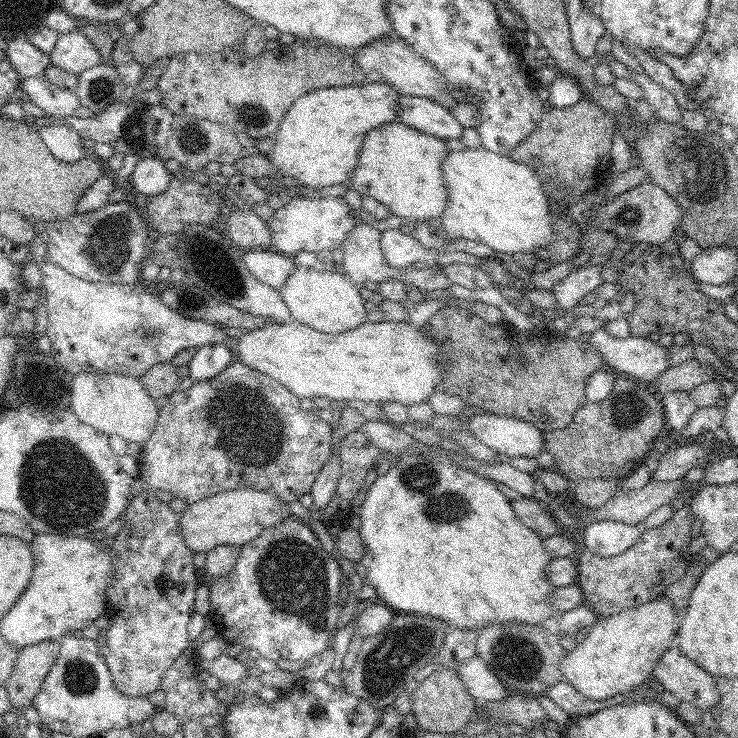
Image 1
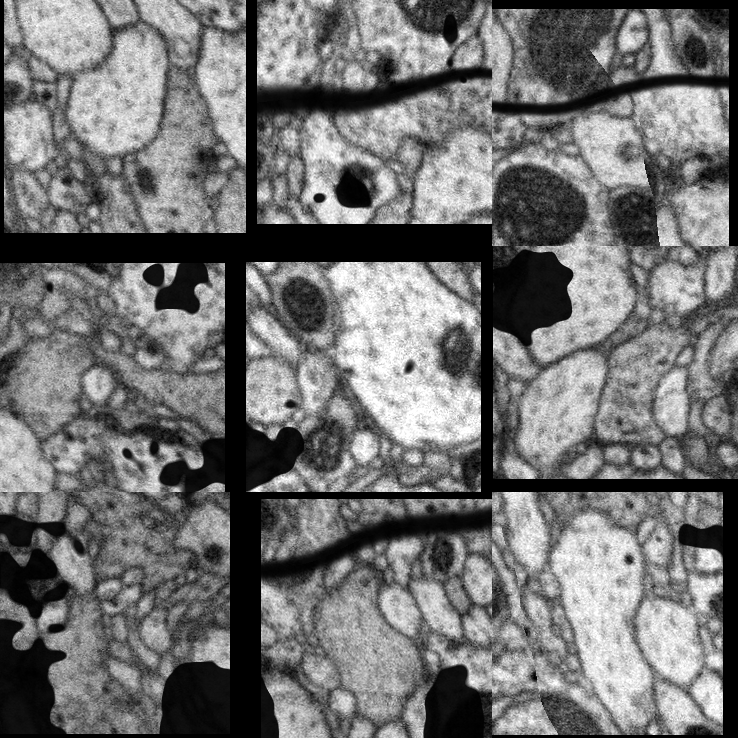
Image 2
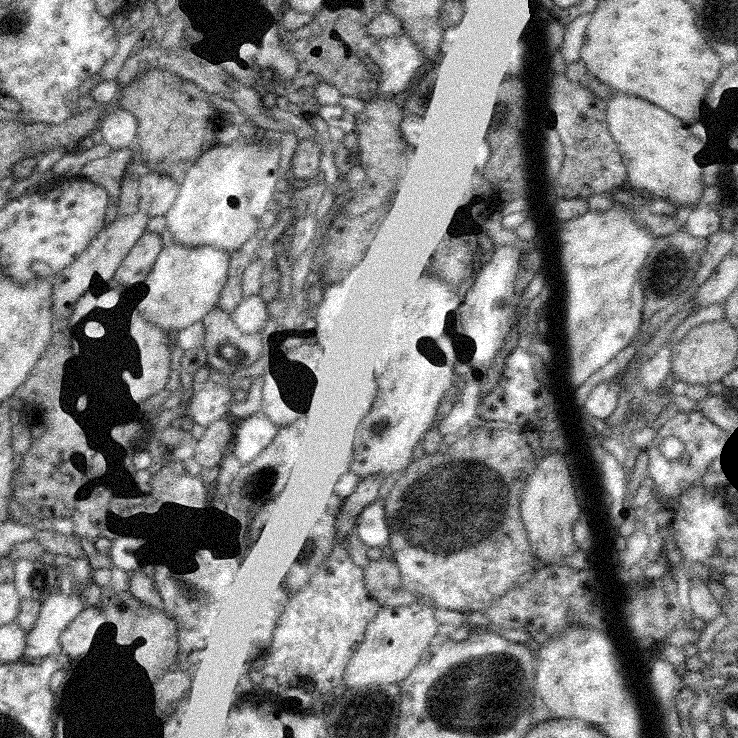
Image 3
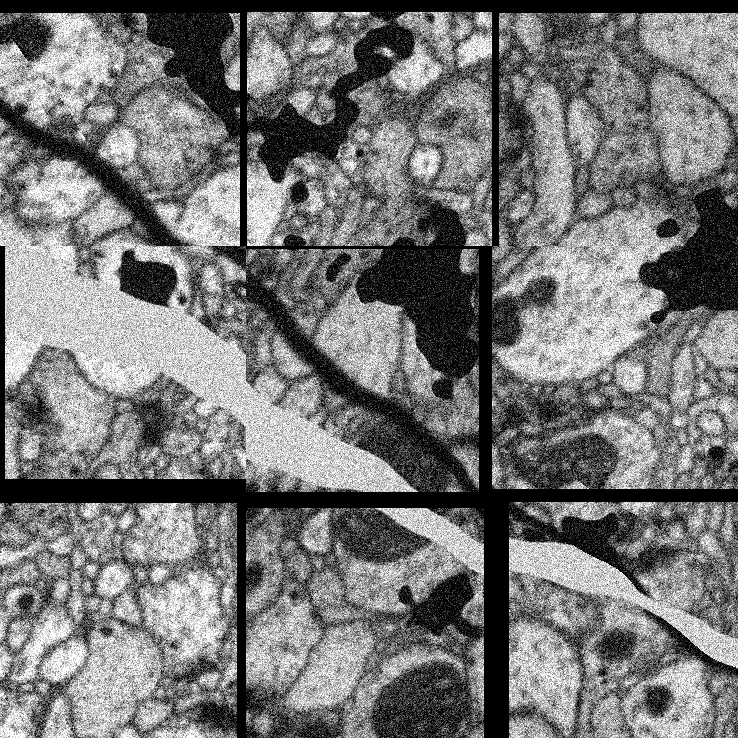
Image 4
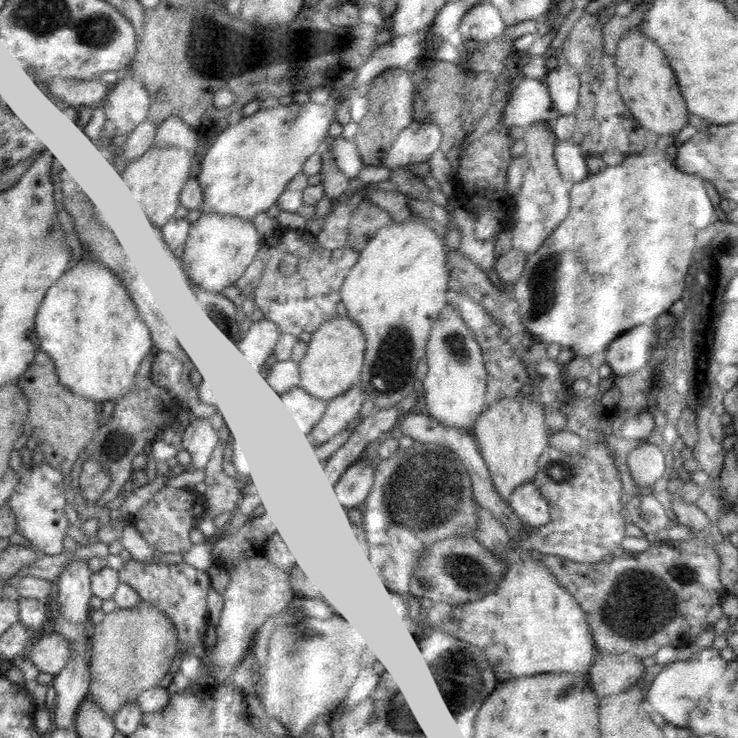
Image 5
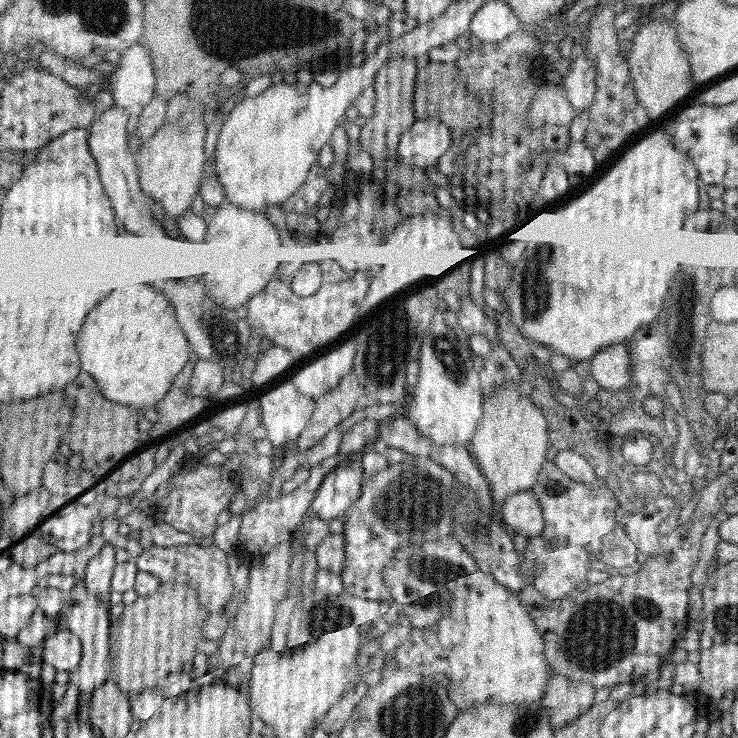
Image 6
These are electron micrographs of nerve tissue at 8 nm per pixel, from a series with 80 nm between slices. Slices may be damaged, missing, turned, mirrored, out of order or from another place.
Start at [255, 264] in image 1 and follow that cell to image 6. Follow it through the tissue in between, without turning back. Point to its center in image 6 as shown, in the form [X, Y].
[284, 413]

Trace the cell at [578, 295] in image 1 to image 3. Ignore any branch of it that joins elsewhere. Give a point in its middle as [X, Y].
[305, 165]

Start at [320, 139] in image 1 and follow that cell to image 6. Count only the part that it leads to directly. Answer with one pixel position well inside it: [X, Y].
[129, 340]

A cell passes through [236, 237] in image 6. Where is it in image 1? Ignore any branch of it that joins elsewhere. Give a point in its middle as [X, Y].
[399, 167]

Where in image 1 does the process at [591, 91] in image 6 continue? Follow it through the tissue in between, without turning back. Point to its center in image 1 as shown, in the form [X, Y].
[608, 538]

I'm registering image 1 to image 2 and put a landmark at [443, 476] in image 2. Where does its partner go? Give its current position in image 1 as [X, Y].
[342, 544]

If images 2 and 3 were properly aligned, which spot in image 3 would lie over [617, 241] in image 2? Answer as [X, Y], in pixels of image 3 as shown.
[389, 733]

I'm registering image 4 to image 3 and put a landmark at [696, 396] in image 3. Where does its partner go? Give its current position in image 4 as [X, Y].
[724, 378]

